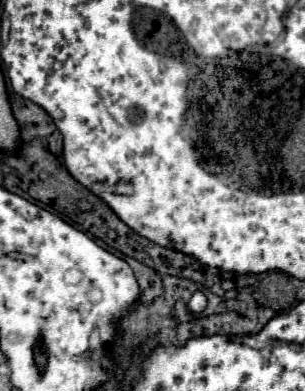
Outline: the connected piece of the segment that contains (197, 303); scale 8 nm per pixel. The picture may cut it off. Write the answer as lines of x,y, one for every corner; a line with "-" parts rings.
199,291
193,293
193,297
191,297
189,305
187,305
187,311
189,313
203,313
205,307
207,307
207,297
203,293
199,293

